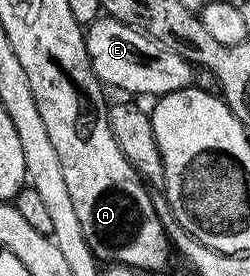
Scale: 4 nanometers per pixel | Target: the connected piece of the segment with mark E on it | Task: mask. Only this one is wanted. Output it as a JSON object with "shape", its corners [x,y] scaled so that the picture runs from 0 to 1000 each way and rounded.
{"shape":[[[408,65],[352,91],[340,163],[372,264],[408,308],[472,319],[484,333],[536,333],[548,348],[624,355],[772,304],[776,236],[700,196],[628,145],[580,130],[520,87],[448,65]]]}

